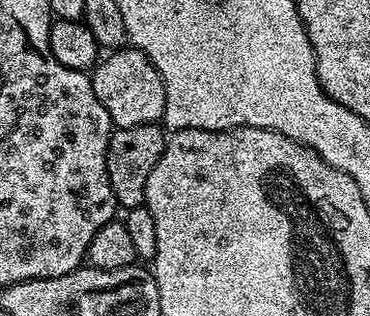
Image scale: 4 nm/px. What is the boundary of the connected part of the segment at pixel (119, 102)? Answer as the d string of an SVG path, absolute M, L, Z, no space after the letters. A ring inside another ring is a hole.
M132 46L110 51L106 56L109 57L106 60L104 57L92 69L91 79L95 90L95 98L99 98L99 102L103 102L103 110L107 110L113 125L119 128L126 128L127 126L158 123L165 114L165 87L159 70L155 70L155 66L145 57L144 52L140 52L139 49Z

